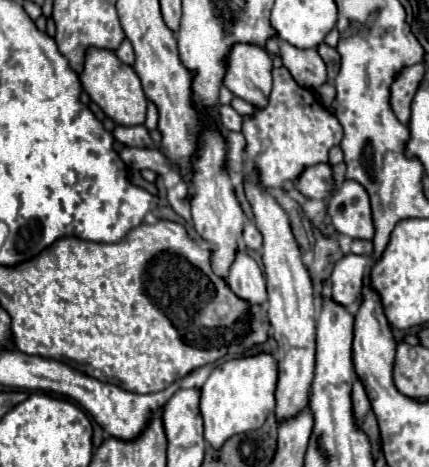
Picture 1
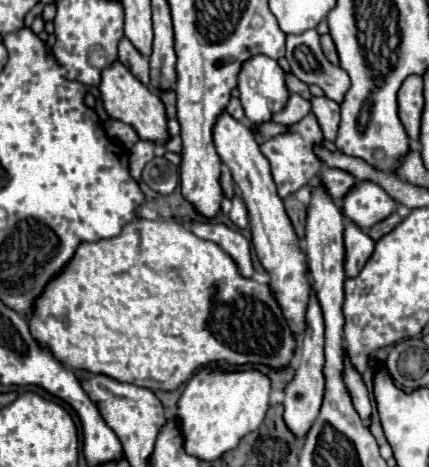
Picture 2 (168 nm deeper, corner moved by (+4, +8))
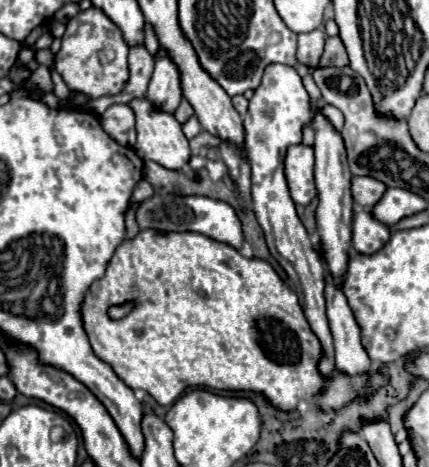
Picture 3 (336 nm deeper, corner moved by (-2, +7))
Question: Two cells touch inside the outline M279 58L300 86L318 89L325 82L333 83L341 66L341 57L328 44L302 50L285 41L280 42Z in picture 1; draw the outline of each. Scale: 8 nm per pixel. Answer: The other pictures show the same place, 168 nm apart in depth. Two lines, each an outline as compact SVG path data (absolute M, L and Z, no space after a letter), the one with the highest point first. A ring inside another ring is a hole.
M280 42L279 58L300 86L318 89L327 82L327 68L315 48L302 50Z
M324 41L318 45L317 51L318 55L320 55L322 61L324 61L324 64L326 65L327 81L333 83L333 80L335 80L336 75L339 73L341 57L336 51L336 47L332 48L324 43Z

